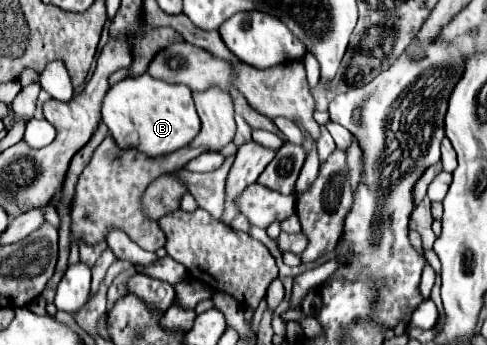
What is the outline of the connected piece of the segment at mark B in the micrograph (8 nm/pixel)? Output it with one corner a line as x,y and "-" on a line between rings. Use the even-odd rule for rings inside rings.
151,74
125,78
109,86
101,104
101,120
119,148
135,148
149,158
171,154
187,146
199,134
199,116
193,106
191,90
183,84
167,84
-
131,132
139,136
139,142
127,142

